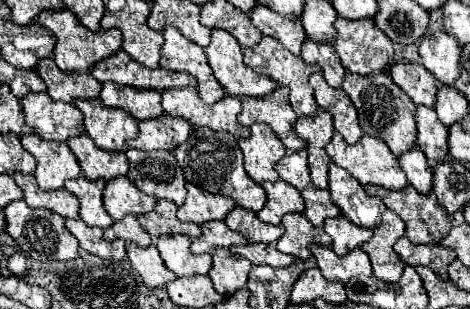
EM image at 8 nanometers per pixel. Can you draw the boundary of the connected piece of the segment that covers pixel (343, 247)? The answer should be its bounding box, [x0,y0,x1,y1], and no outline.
[325,216,373,256]

